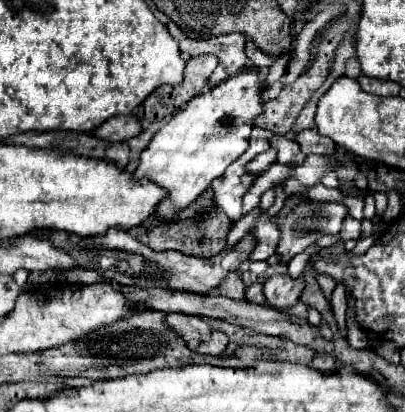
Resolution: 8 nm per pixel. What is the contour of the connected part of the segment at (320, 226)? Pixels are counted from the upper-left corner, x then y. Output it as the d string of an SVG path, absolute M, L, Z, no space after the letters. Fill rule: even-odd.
M303 203L289 217L279 223L281 241L277 253L287 263L293 255L303 253L311 243L323 235L337 235L343 217L349 215L341 203Z

